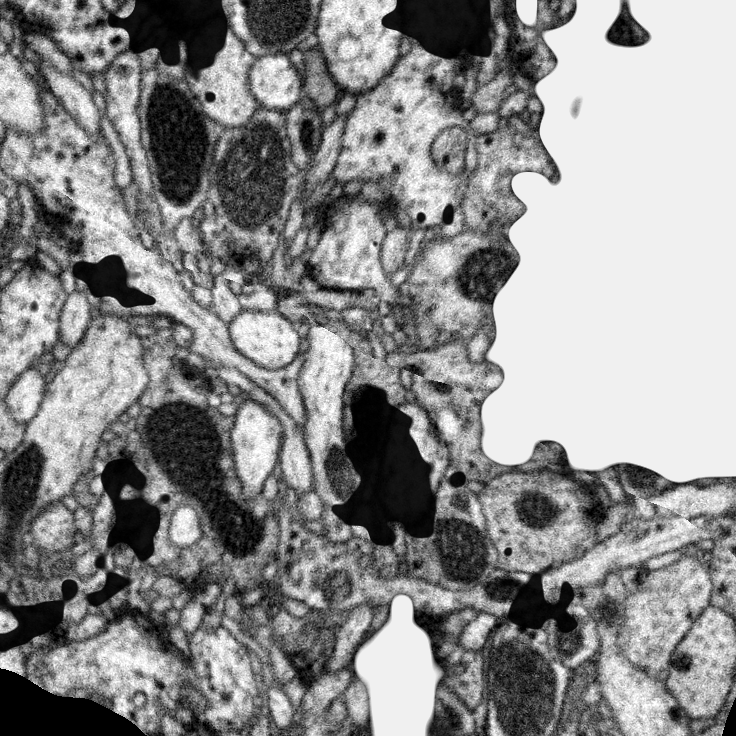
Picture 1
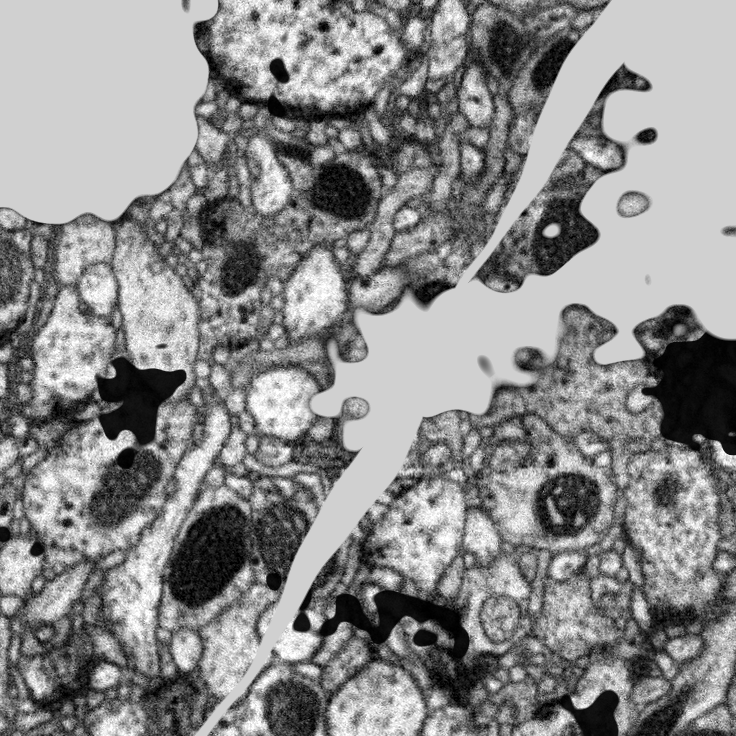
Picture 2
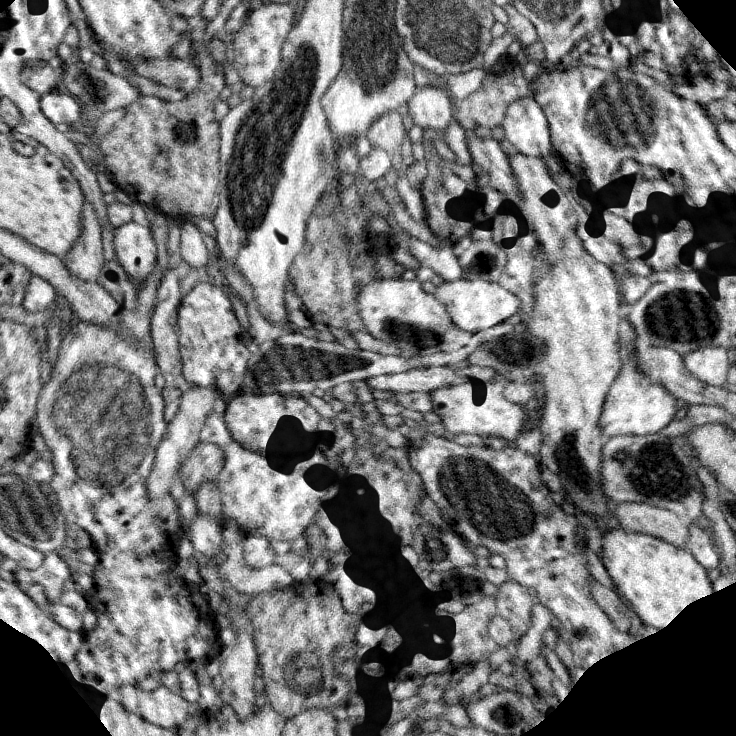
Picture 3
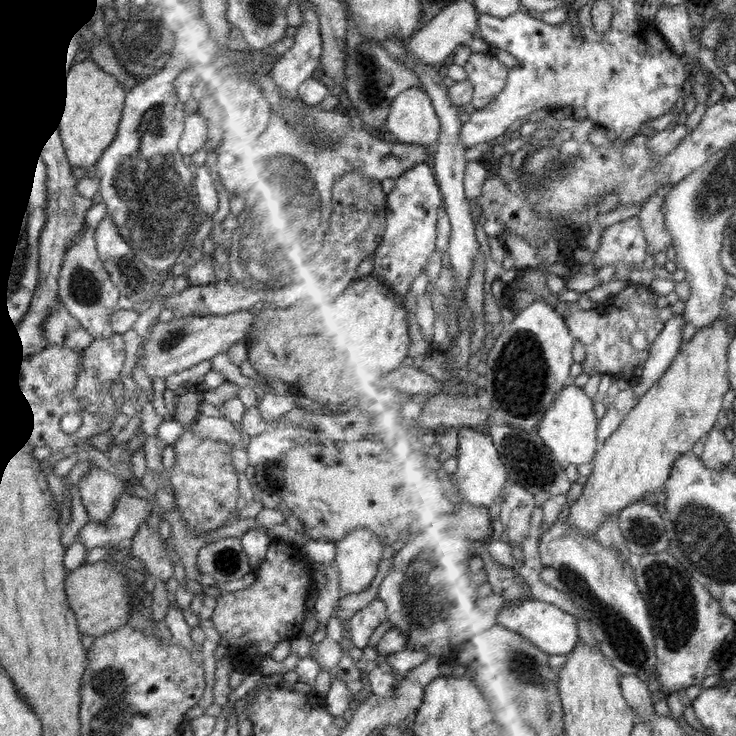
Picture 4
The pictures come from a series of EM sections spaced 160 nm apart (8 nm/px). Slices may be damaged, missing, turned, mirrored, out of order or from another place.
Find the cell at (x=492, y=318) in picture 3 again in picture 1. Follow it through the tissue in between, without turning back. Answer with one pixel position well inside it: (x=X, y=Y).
(x=269, y=339)

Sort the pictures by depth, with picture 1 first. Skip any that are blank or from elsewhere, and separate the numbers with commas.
1, 2, 4, 3

